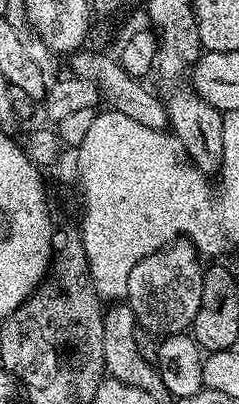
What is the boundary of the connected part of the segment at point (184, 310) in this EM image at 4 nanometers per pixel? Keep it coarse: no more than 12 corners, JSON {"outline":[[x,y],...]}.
{"outline":[[179,238],[132,266],[139,329],[185,333],[200,310],[198,249]]}

